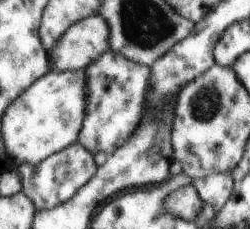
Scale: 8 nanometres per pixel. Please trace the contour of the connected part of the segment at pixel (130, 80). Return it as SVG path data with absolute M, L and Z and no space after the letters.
M109 49L84 71L87 75L87 116L78 142L93 155L97 152L109 155L127 142L145 113L151 69Z

